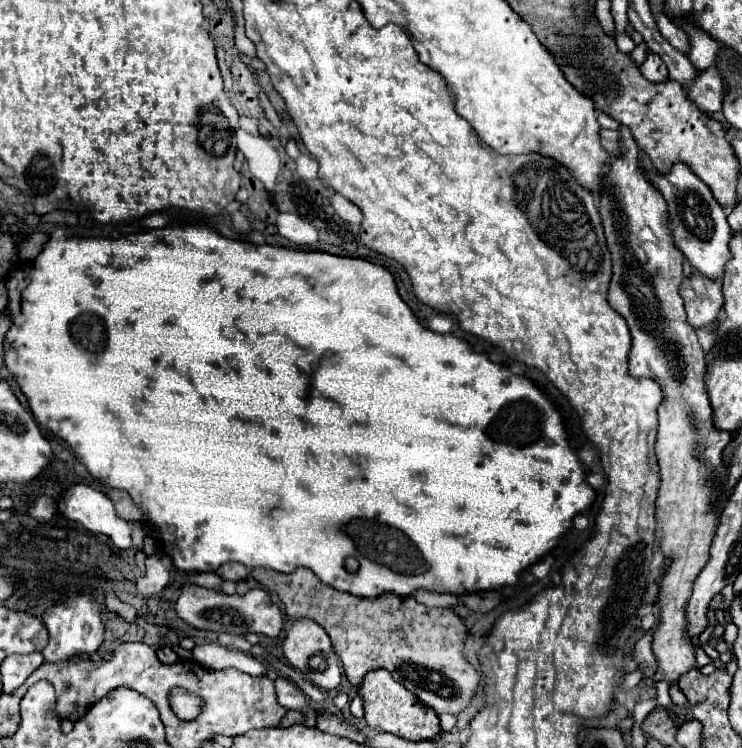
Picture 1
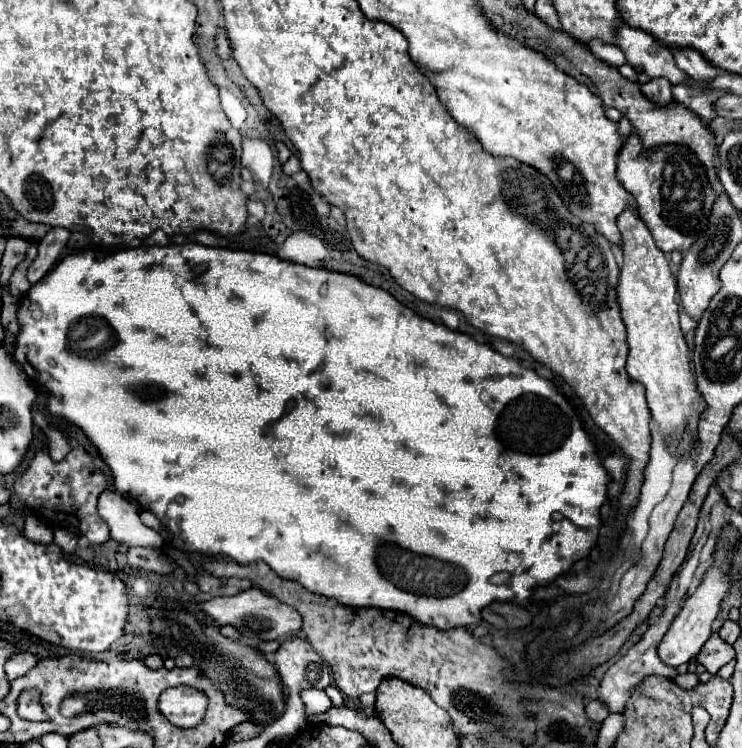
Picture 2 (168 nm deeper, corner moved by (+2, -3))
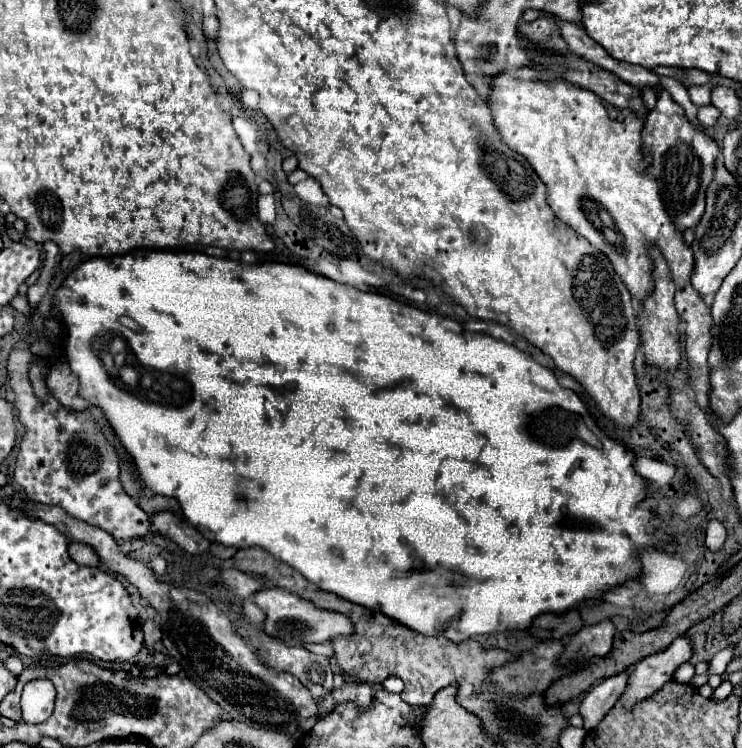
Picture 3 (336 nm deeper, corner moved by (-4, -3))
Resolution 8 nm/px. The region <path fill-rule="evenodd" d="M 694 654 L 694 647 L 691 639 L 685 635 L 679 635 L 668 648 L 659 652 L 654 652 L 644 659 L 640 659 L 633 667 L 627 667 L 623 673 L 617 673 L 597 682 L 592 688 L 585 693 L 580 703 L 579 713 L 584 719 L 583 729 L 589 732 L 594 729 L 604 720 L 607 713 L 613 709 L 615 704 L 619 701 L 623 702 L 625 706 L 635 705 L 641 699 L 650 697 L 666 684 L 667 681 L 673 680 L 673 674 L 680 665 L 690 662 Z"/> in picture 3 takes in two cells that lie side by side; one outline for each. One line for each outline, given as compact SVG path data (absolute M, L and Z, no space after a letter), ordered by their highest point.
M685 634L679 635L668 648L637 661L632 667L628 686L621 695L623 705L635 705L653 695L667 681L673 680L674 671L687 661L690 662L693 654L692 641Z
M627 667L623 673L600 680L585 693L579 708L585 731L596 729L615 704L621 701L631 672L632 667Z

